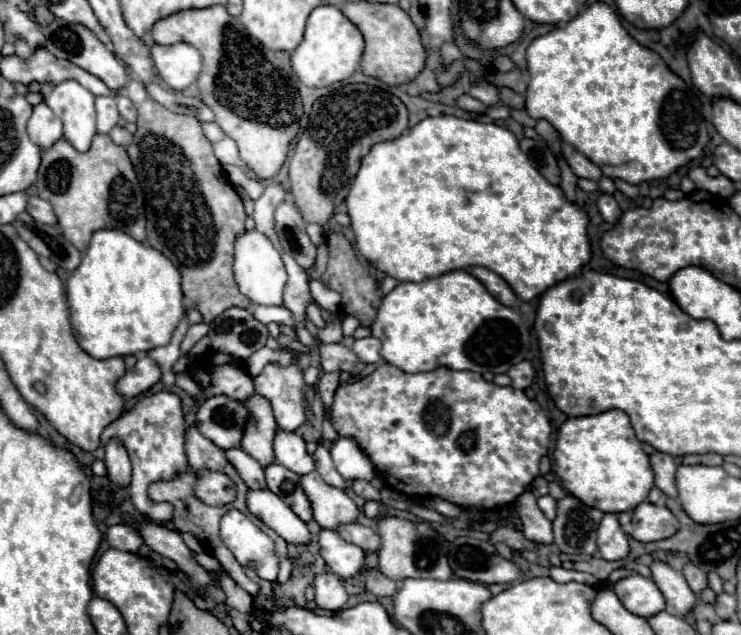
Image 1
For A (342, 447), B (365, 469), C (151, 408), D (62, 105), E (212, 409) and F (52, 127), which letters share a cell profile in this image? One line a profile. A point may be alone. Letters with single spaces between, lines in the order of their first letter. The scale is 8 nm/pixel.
A B
C
D
E
F

